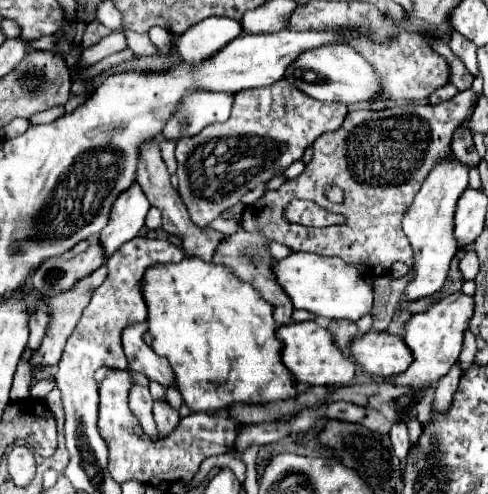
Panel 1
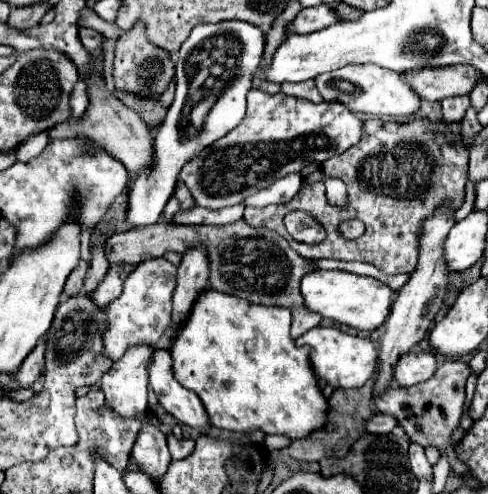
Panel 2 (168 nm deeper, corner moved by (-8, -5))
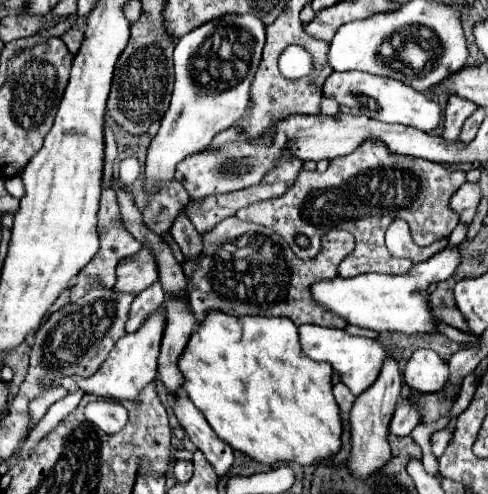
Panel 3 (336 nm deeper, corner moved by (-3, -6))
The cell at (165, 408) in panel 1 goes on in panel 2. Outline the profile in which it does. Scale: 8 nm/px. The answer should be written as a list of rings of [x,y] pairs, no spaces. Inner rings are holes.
[[[168,435],[168,447],[172,453],[172,459],[186,459],[186,455],[190,455],[194,451],[194,441],[178,441],[174,435]]]

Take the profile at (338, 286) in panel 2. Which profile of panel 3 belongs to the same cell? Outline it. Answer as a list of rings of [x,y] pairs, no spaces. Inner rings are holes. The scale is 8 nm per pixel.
[[[447,246],[427,262],[415,264],[409,274],[389,276],[389,274],[359,274],[353,278],[335,276],[331,280],[319,280],[311,286],[313,300],[347,320],[373,332],[403,332],[403,334],[427,334],[435,330],[437,318],[433,316],[427,300],[427,286],[437,282],[437,278],[449,278],[461,264],[461,246]]]

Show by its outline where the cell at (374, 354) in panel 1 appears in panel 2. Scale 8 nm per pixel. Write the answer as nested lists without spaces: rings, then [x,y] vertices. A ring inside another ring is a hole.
[[[410,351],[398,359],[394,367],[394,377],[400,387],[412,387],[416,383],[428,381],[436,373],[438,361],[430,351]]]

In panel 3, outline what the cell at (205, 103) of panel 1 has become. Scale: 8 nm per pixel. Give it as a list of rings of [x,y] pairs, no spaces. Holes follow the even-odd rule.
[[[251,14],[221,16],[219,20],[211,20],[177,40],[173,54],[175,88],[171,104],[147,150],[143,188],[147,196],[157,194],[163,184],[175,178],[175,168],[181,160],[203,152],[219,132],[231,128],[245,116],[249,88],[261,62],[263,46],[265,26]]]

